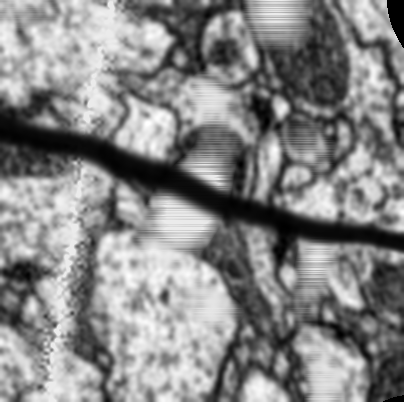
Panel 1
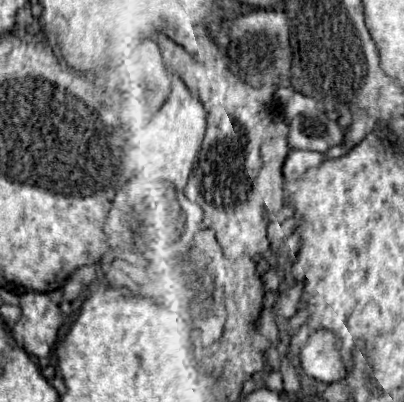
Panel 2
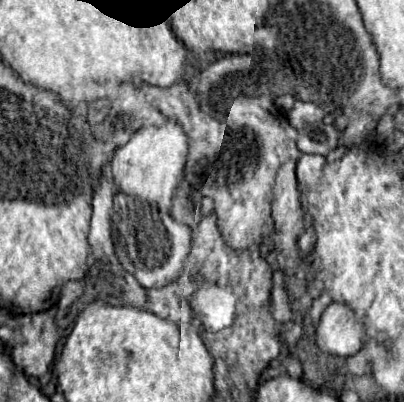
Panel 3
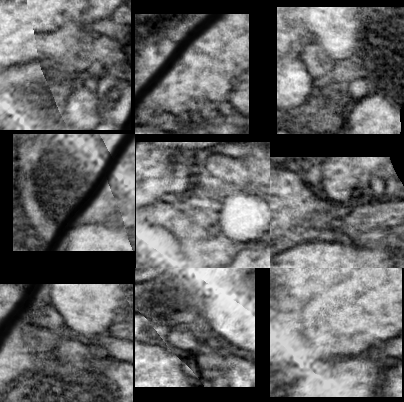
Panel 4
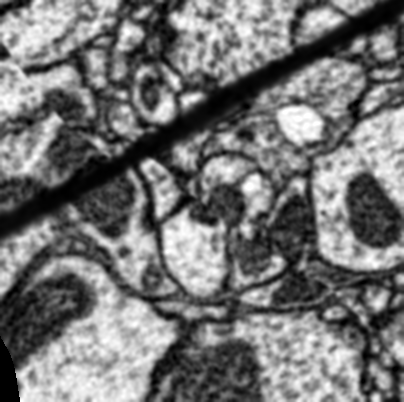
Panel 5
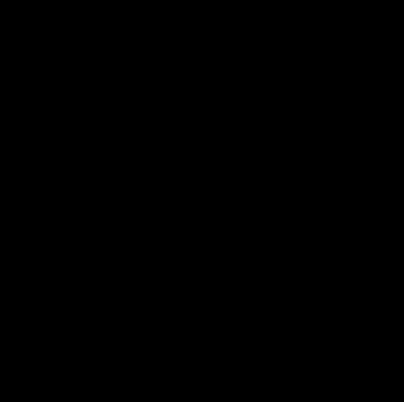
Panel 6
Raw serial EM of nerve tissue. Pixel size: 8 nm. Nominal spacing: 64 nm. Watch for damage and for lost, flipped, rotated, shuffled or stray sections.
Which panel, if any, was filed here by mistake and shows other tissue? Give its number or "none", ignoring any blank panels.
none

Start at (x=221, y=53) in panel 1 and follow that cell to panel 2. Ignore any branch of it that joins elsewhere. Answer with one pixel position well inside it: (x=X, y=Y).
(x=260, y=48)

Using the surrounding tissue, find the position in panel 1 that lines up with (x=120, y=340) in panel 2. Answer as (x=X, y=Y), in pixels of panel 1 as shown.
(x=143, y=289)

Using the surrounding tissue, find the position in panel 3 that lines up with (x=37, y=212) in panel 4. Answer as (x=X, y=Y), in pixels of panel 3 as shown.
(x=213, y=74)

